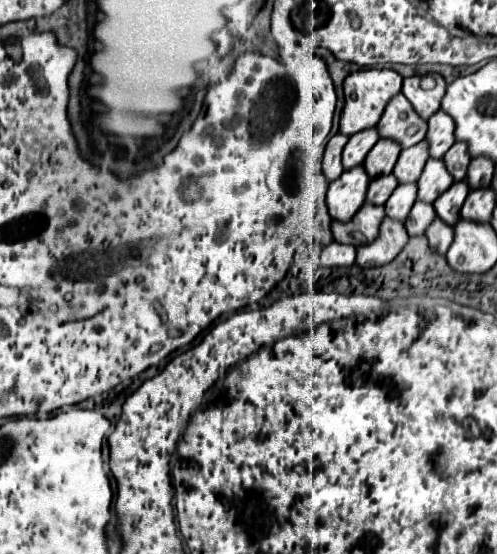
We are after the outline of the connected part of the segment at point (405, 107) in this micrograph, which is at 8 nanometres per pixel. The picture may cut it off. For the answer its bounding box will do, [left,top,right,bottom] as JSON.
[376,94,428,148]

